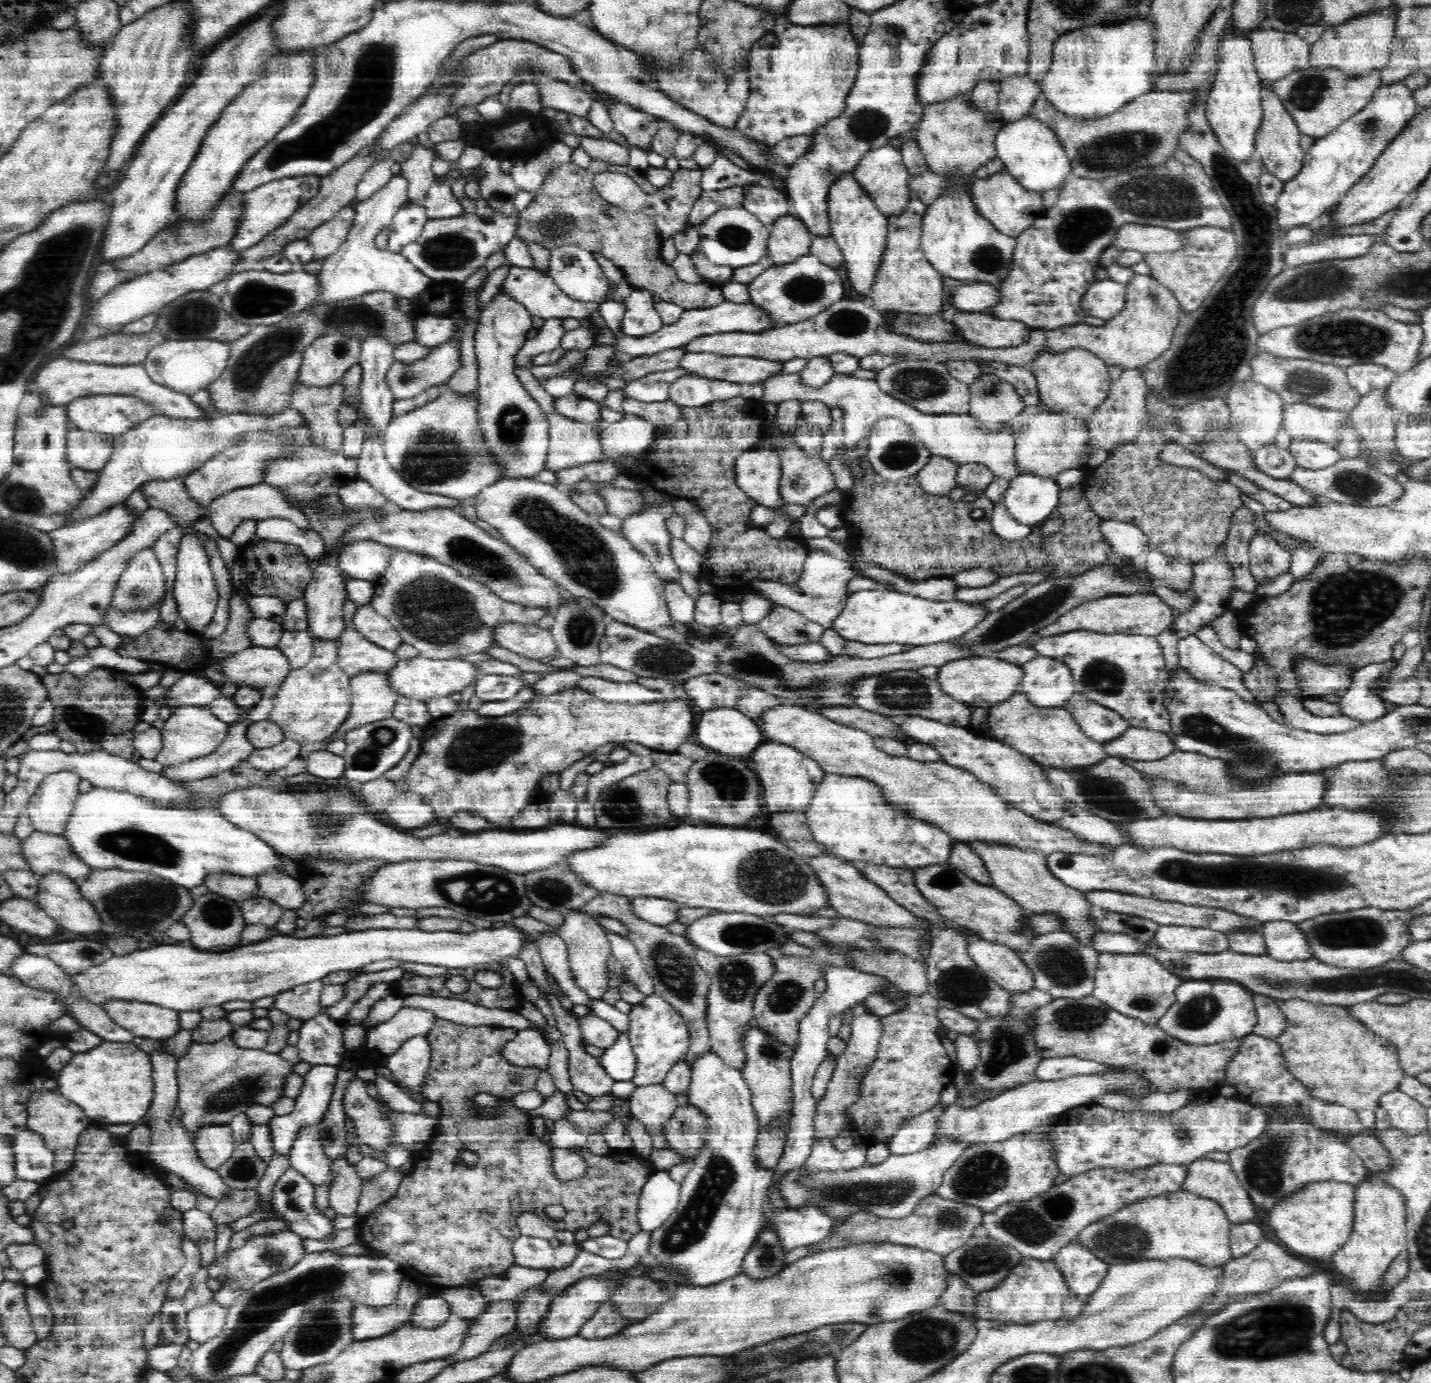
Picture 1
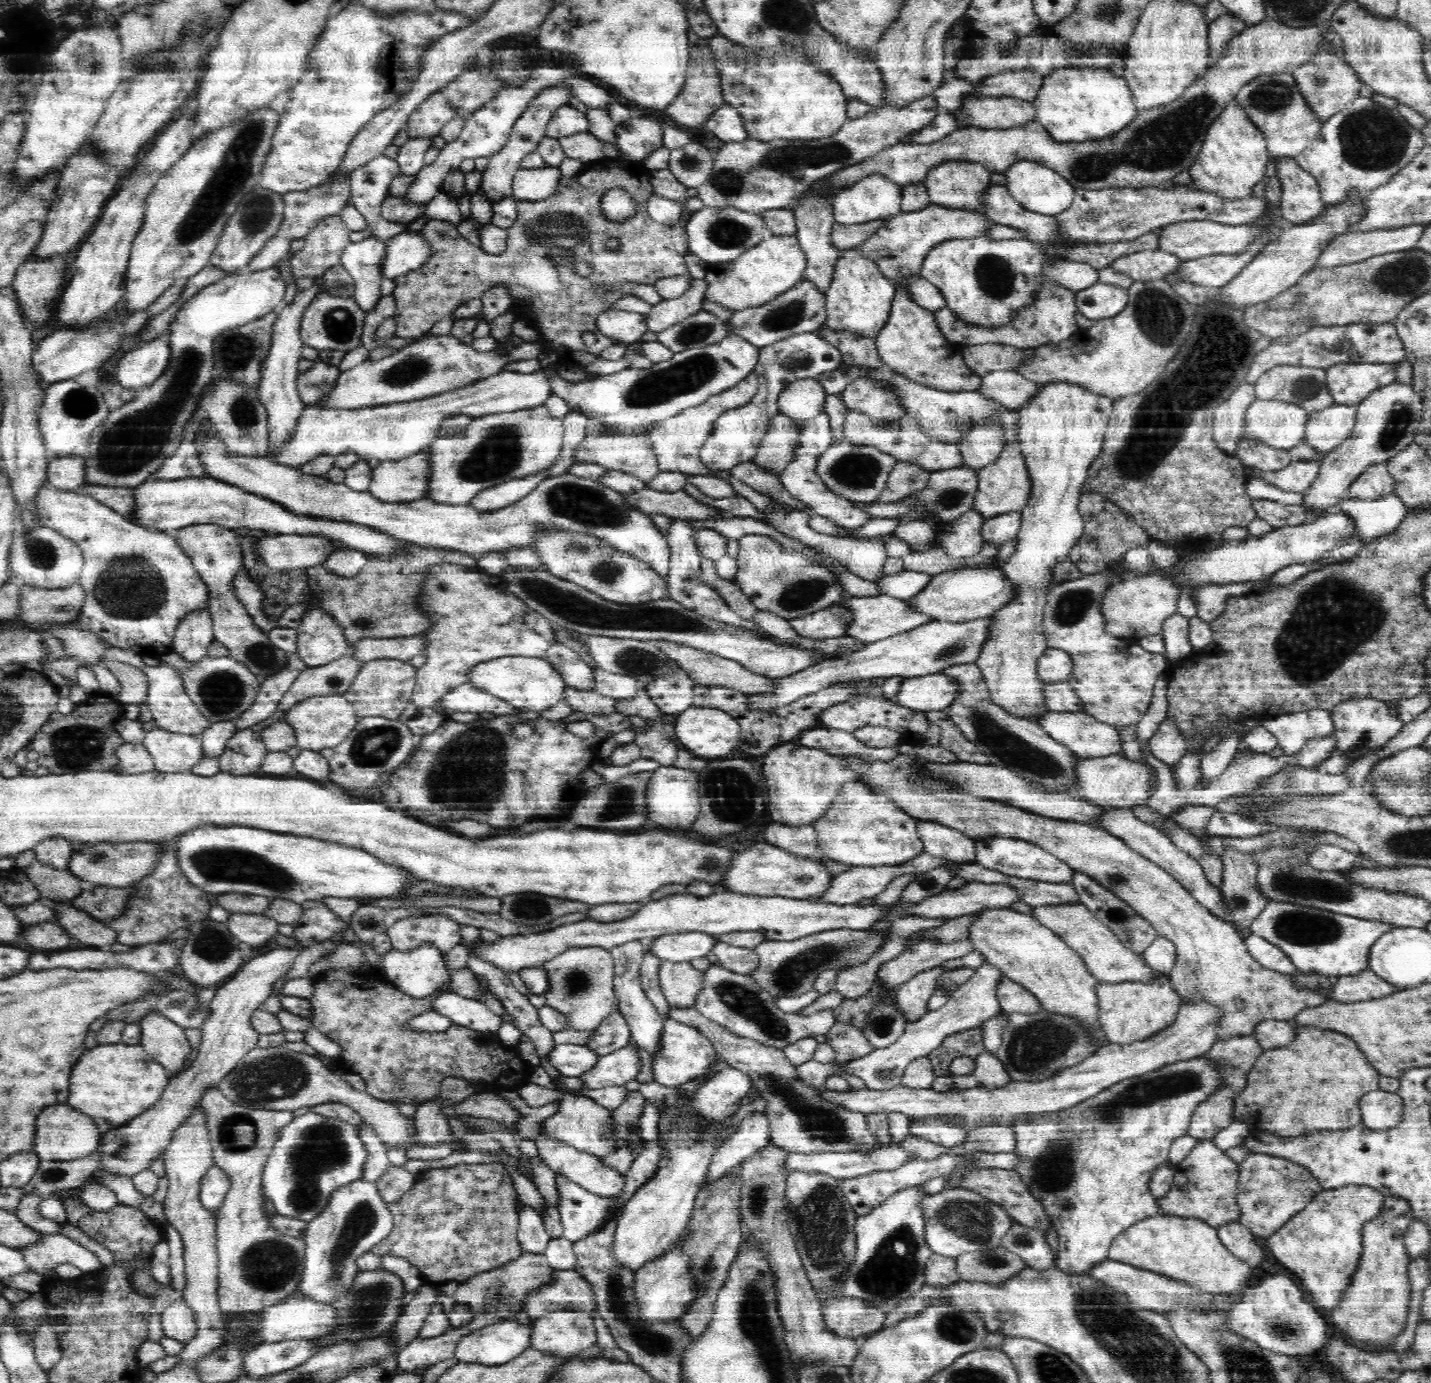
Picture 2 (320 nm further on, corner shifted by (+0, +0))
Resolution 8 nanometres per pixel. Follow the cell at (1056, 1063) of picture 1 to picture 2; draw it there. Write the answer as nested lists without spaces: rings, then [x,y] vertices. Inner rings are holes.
[[[1201,1056],[1120,1081],[1082,1106],[1019,1118],[1012,1124],[1016,1137],[1016,1148],[1012,1152],[1022,1157],[1022,1164],[1014,1169],[1046,1207],[1049,1222],[1055,1226],[1058,1236],[1055,1266],[1058,1269],[1073,1275],[1090,1274],[1092,1266],[1107,1260],[1109,1246],[1116,1235],[1133,1223],[1162,1212],[1158,1199],[1149,1191],[1150,1178],[1158,1166],[1170,1159],[1173,1141],[1188,1135],[1193,1110],[1217,1089],[1218,1083],[1216,1067]]]

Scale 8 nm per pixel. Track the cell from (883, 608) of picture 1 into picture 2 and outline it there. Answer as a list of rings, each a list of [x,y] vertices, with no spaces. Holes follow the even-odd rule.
[[[688,481],[683,490],[689,496],[700,500],[700,502],[708,504],[710,507],[722,510],[725,517],[727,517],[728,519],[731,517],[750,517],[753,519],[758,519],[761,522],[766,522],[766,519],[764,518],[764,516],[762,516],[762,514],[760,514],[760,511],[757,510],[755,505],[743,496],[734,495],[726,498],[711,498],[703,492],[700,492],[700,490],[698,490],[698,488],[694,486],[694,484]]]

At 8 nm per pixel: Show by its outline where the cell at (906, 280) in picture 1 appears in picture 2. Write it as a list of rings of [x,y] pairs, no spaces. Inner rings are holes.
[[[904,269],[899,272],[899,279],[895,282],[896,294],[893,298],[892,306],[889,308],[889,318],[885,326],[881,328],[878,335],[875,336],[875,346],[878,347],[879,357],[883,359],[885,364],[894,372],[902,376],[907,376],[910,380],[928,386],[930,388],[950,393],[962,393],[978,391],[982,386],[982,379],[976,376],[974,370],[964,362],[962,349],[956,343],[952,343],[940,331],[939,322],[937,322],[937,314],[926,307],[922,307],[916,303],[910,295],[910,286],[914,278],[912,269]]]

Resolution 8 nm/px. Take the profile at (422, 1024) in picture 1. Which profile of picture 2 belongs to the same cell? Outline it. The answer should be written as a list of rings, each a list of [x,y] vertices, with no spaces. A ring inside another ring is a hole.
[[[449,992],[438,994],[432,1010],[450,1018],[456,1026],[471,1027],[472,1030],[480,1030],[482,1034],[497,1033],[504,1022],[483,1002]]]

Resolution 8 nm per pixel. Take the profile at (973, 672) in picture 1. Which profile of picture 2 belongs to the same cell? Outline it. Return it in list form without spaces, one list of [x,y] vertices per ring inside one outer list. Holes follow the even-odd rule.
[[[945,674],[907,677],[893,700],[912,710],[942,710],[956,698],[959,684]]]

